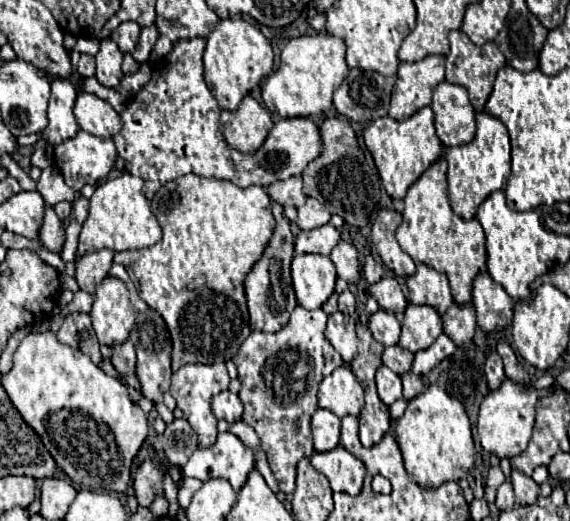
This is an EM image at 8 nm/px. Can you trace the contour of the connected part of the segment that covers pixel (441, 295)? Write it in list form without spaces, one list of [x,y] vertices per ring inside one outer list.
[[[417,263],[417,271],[407,277],[407,289],[411,303],[431,305],[439,315],[443,315],[449,309],[449,303],[453,303],[447,275],[435,271],[425,263]]]

